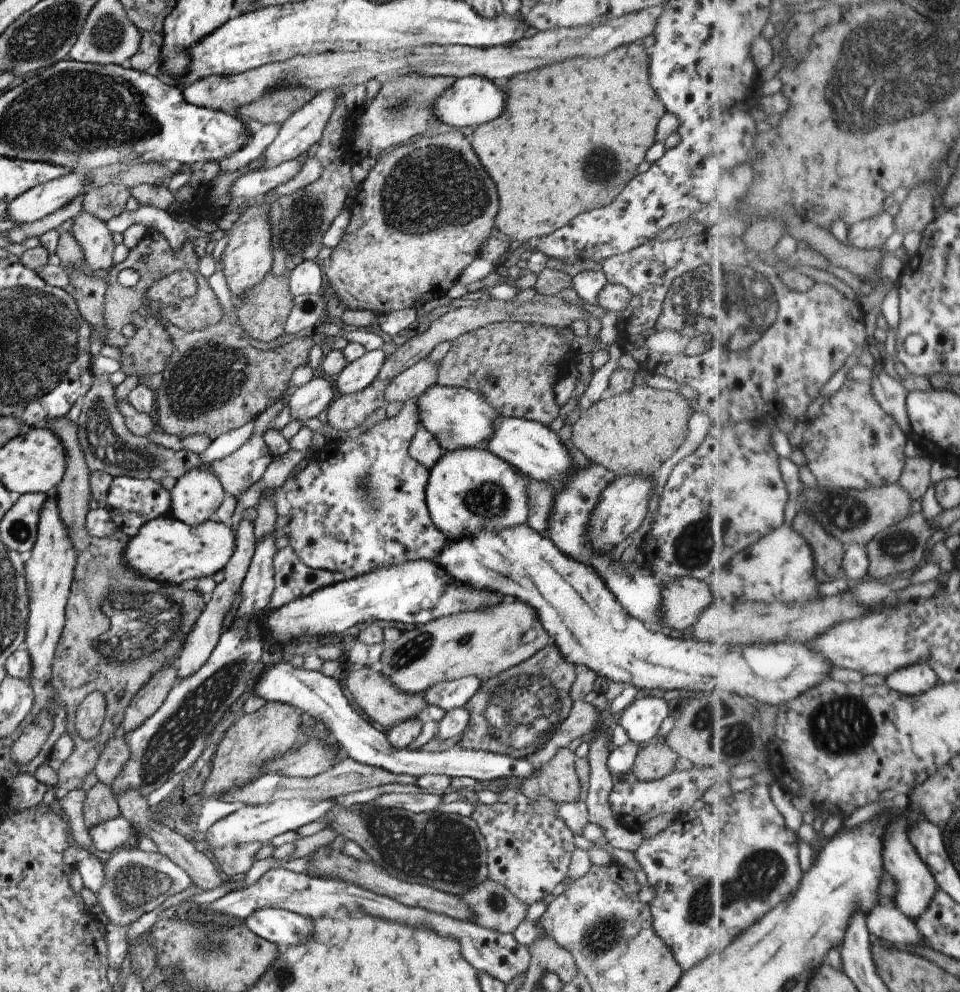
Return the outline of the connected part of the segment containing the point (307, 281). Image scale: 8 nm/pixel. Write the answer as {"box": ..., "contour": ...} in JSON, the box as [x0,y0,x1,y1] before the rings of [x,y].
{"box":[288,259,325,297],"contour":[[[310,259],[298,264],[288,274],[288,286],[293,297],[304,294],[322,293],[325,284],[321,262]]]}

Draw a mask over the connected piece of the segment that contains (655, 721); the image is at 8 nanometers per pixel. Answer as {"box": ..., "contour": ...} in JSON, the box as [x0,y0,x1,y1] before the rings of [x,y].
{"box":[619,696,671,746],"contour":[[[646,696],[634,700],[619,714],[619,724],[629,740],[640,746],[658,739],[658,730],[671,712],[663,696]]]}

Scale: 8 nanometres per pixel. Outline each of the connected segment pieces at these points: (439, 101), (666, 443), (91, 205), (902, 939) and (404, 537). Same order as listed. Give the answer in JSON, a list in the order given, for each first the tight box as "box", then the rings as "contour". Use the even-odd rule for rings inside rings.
[{"box":[432,76,508,128],"contour":[[[481,76],[462,77],[436,98],[436,102],[432,104],[432,112],[438,116],[442,124],[456,126],[456,128],[478,126],[502,116],[506,108],[506,98],[508,98],[506,90],[496,86],[491,80]]]},{"box":[572,385,693,478],"contour":[[[633,385],[630,390],[624,390],[620,394],[610,396],[606,400],[600,399],[595,402],[588,410],[582,411],[578,420],[572,425],[572,444],[582,452],[582,454],[593,464],[603,466],[606,470],[612,472],[616,477],[626,476],[634,472],[648,475],[651,478],[654,472],[668,460],[682,446],[682,442],[688,436],[688,424],[693,404],[683,397],[680,393],[670,390],[660,390],[647,385]]]},{"box":[82,185,131,221],"contour":[[[106,185],[94,188],[84,196],[82,209],[102,221],[107,221],[114,216],[120,216],[127,210],[126,204],[131,197],[128,187],[122,185]]]},{"box":[868,906,928,947],"contour":[[[875,906],[868,915],[868,928],[870,934],[889,940],[896,946],[908,944],[928,947],[920,934],[917,921],[906,916],[898,907]]]},{"box":[260,401,448,579],"contour":[[[407,401],[398,415],[387,417],[380,423],[376,423],[372,428],[358,436],[358,438],[347,439],[342,442],[339,440],[327,442],[323,448],[316,452],[315,457],[309,459],[306,468],[298,472],[296,468],[294,468],[283,486],[278,486],[278,488],[264,490],[264,492],[262,492],[260,502],[261,499],[266,497],[271,497],[274,502],[277,514],[275,520],[275,534],[288,537],[290,546],[292,546],[292,550],[294,550],[294,554],[296,554],[302,562],[305,562],[306,566],[313,569],[332,571],[333,573],[342,572],[344,573],[345,579],[366,574],[377,568],[402,566],[402,564],[406,564],[407,562],[421,560],[435,560],[437,554],[442,552],[442,549],[448,544],[448,538],[447,535],[444,535],[440,530],[437,530],[428,512],[425,490],[430,471],[425,466],[422,466],[420,462],[416,462],[416,460],[414,460],[409,454],[409,446],[412,437],[418,430],[419,426],[421,426],[421,422],[420,417],[418,416],[418,410],[416,410],[416,403]]]}]

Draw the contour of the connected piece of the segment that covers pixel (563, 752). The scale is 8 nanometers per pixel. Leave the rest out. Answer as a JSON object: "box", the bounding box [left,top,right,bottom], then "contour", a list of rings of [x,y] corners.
{"box":[520,748,582,804],"contour":[[[560,748],[550,762],[538,767],[536,776],[523,780],[520,790],[532,800],[546,796],[562,804],[578,801],[582,788],[574,767],[577,758],[570,748]]]}

